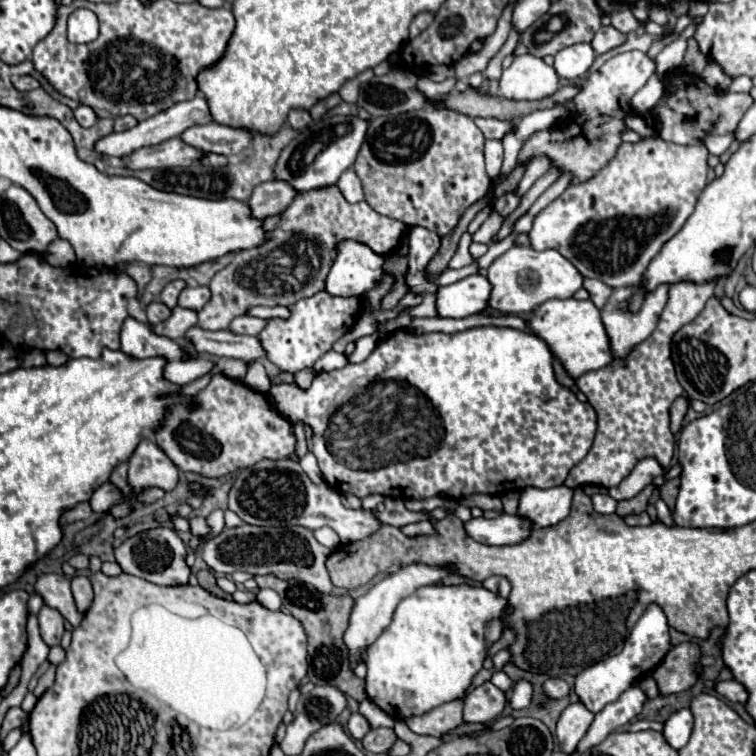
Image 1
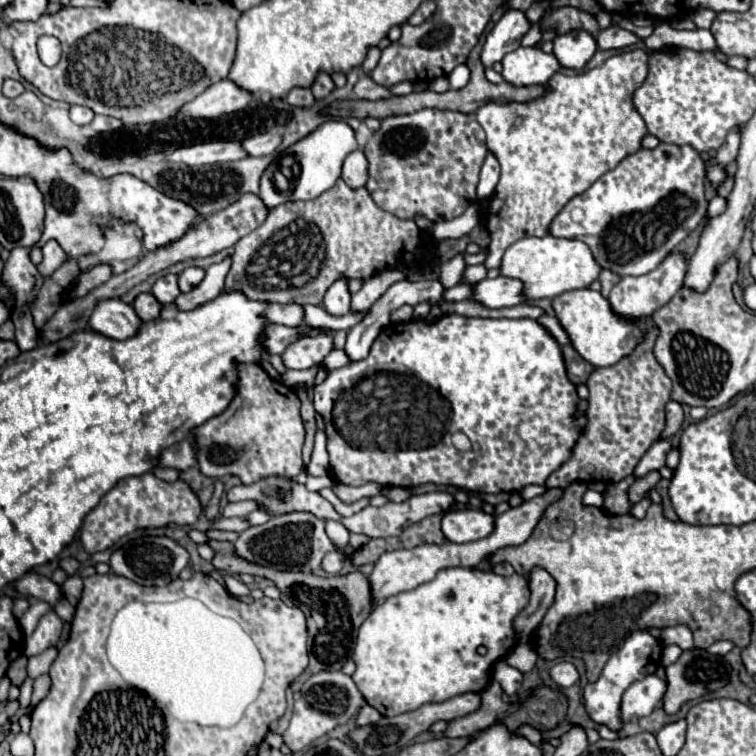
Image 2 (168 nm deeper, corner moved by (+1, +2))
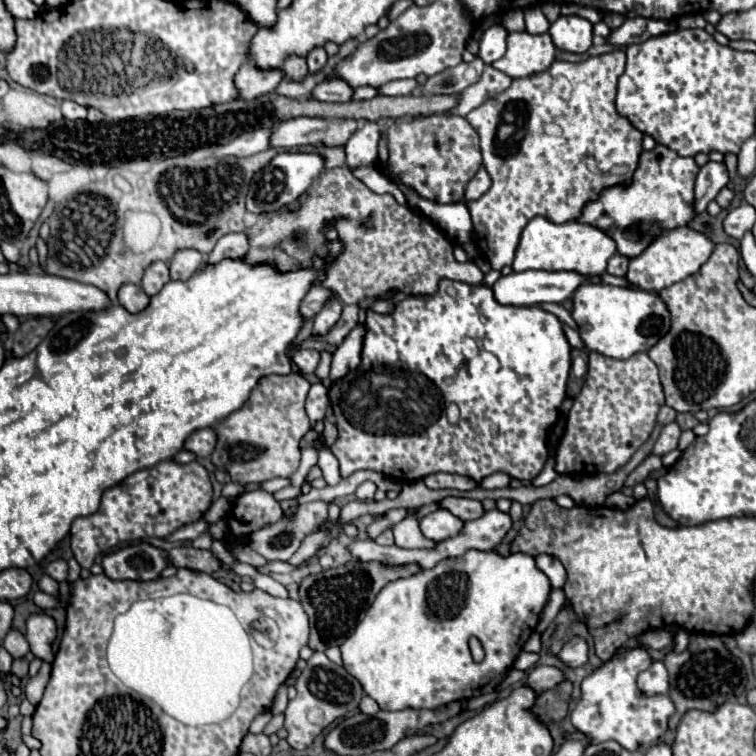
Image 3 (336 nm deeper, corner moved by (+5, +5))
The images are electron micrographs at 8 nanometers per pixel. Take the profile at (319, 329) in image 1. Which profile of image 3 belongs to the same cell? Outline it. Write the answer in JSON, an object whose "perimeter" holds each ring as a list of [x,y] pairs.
{"perimeter":[[[307,350],[307,352],[297,352],[293,356],[295,364],[299,366],[301,374],[313,374],[317,370],[317,364],[319,364],[319,352],[317,350]]]}

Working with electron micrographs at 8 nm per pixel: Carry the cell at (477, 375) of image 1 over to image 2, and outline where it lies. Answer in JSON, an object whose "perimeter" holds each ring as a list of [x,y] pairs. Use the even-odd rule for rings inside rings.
{"perimeter":[[[443,315],[441,319],[437,319],[435,323],[429,323],[429,321],[407,321],[407,323],[389,323],[381,333],[379,337],[375,339],[369,355],[363,359],[363,361],[355,361],[355,363],[349,363],[341,369],[335,369],[331,371],[323,383],[315,385],[315,395],[313,395],[313,407],[315,411],[323,417],[325,421],[325,435],[327,435],[327,451],[329,451],[329,469],[333,473],[333,477],[343,483],[343,485],[359,485],[359,483],[379,483],[379,485],[385,485],[385,487],[419,487],[419,485],[425,485],[425,483],[435,483],[435,485],[455,485],[455,487],[463,487],[463,489],[469,489],[469,491],[481,491],[481,493],[499,493],[499,491],[521,491],[523,487],[535,483],[535,485],[545,485],[547,477],[557,471],[571,455],[573,455],[573,445],[577,445],[577,437],[581,437],[581,429],[585,429],[585,415],[577,415],[577,401],[579,401],[579,395],[577,395],[577,389],[573,383],[569,383],[567,379],[567,373],[565,373],[565,363],[563,363],[563,355],[561,355],[561,349],[557,345],[557,341],[535,321],[535,319],[465,319],[465,317],[459,317],[459,315]],[[453,433],[465,433],[469,437],[469,441],[473,443],[473,449],[467,451],[467,453],[461,453],[453,447],[451,443],[451,435]]]}

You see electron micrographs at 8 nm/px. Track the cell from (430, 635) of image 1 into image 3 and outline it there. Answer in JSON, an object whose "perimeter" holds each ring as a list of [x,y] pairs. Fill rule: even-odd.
{"perimeter":[[[467,550],[467,556],[461,558],[453,558],[453,560],[441,560],[437,566],[429,568],[429,570],[421,570],[409,578],[399,578],[397,582],[389,582],[389,586],[385,586],[381,590],[381,594],[375,598],[375,602],[369,606],[365,618],[359,622],[357,632],[353,632],[349,638],[345,638],[345,642],[339,646],[341,648],[341,658],[343,658],[343,668],[353,674],[363,690],[379,704],[381,710],[405,710],[405,708],[427,708],[427,710],[437,710],[449,702],[455,700],[469,700],[473,696],[481,696],[485,692],[493,692],[503,678],[509,674],[509,670],[513,668],[513,662],[517,658],[517,654],[521,652],[523,644],[529,640],[529,636],[535,632],[537,622],[541,618],[543,608],[549,602],[549,578],[545,578],[545,574],[541,570],[537,570],[535,558],[529,554],[509,554],[509,556],[501,556],[495,550]],[[475,636],[479,638],[479,642],[483,644],[485,650],[485,660],[481,664],[473,662],[471,658],[471,650],[469,650],[469,638]]]}

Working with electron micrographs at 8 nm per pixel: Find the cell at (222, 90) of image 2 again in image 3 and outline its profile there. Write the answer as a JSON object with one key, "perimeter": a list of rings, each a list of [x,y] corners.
{"perimeter":[[[247,62],[237,72],[235,86],[239,88],[243,100],[253,100],[257,96],[263,96],[263,94],[273,92],[281,80],[283,80],[283,70],[281,68],[261,70],[253,62]]]}

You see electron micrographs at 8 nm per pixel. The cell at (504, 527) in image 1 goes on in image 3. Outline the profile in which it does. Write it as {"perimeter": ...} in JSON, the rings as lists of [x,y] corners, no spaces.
{"perimeter":[[[437,510],[419,518],[419,528],[425,538],[441,542],[459,534],[463,528],[463,520],[449,514],[449,510]]]}

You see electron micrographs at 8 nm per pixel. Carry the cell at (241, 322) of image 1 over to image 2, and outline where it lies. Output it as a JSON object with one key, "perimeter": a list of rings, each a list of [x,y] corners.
{"perimeter":[[[273,303],[269,305],[269,309],[265,309],[265,319],[269,323],[279,323],[279,325],[301,325],[303,323],[303,309],[297,303],[289,303],[289,305],[279,305]]]}

